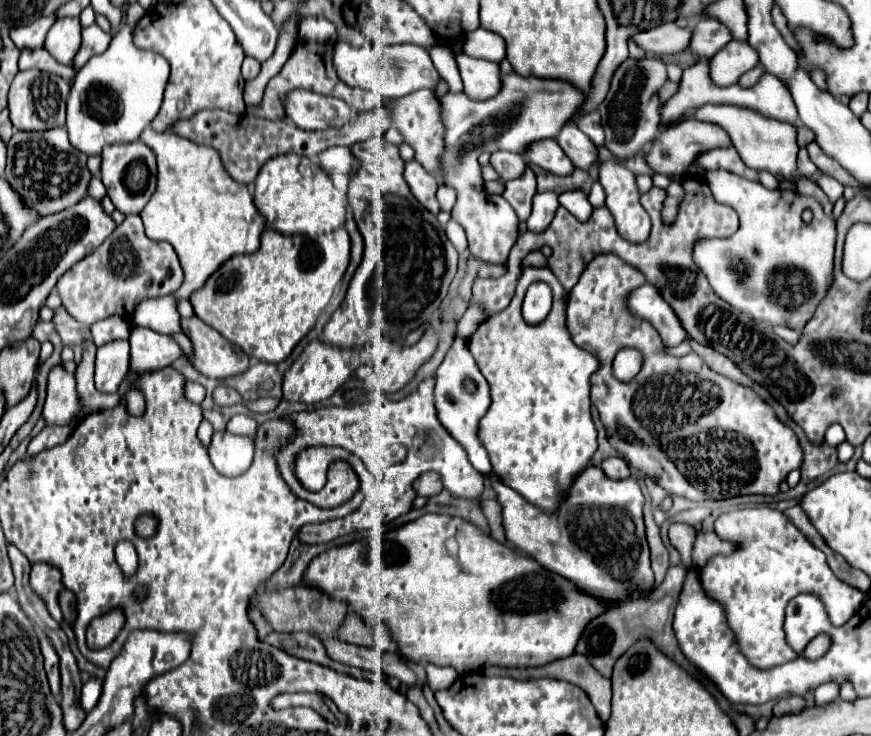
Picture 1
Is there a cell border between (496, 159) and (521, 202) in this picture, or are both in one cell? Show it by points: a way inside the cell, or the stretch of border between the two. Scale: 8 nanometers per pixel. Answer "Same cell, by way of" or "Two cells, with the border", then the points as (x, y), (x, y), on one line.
Two cells, with the border (505, 183), (520, 178), (520, 176), (523, 176), (523, 173), (529, 167)

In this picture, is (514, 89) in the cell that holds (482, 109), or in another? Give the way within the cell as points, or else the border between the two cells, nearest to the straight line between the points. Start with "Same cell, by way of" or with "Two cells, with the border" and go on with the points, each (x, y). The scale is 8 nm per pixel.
Same cell, by way of (498, 105)

